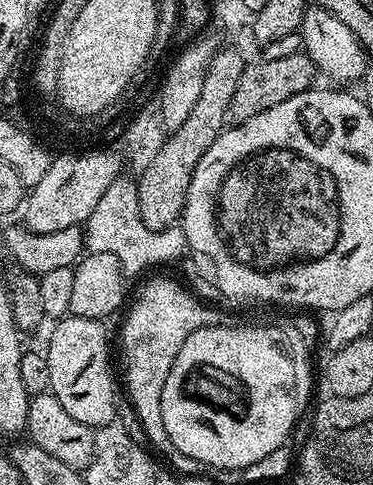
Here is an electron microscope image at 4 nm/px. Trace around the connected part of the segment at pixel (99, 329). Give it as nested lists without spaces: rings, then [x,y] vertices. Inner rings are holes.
[[[67,315],[55,325],[58,326],[51,331],[50,342],[44,348],[51,376],[49,392],[60,399],[64,411],[68,411],[72,419],[80,419],[80,423],[91,427],[111,424],[115,420],[114,412],[118,405],[114,402],[114,377],[110,374],[110,349],[106,346],[105,324],[102,321]]]

